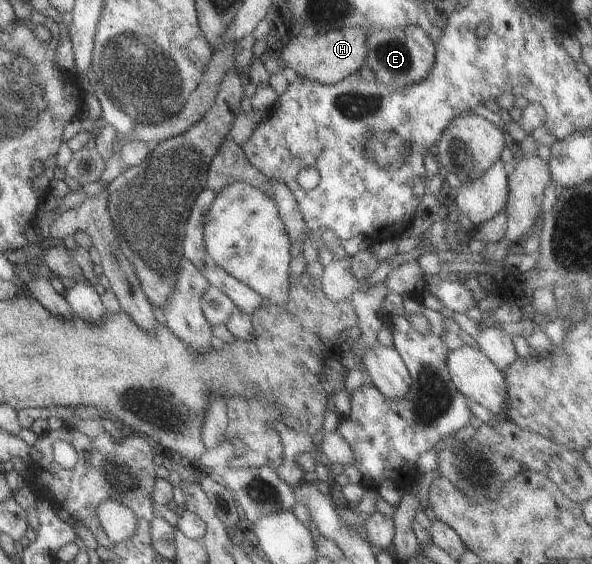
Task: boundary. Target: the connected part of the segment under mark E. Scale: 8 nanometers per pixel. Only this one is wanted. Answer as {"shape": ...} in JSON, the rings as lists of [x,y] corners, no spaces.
{"shape":[[[408,25],[403,29],[373,30],[365,38],[364,64],[371,67],[375,81],[400,90],[420,82],[433,67],[435,48],[431,40],[418,25]]]}

